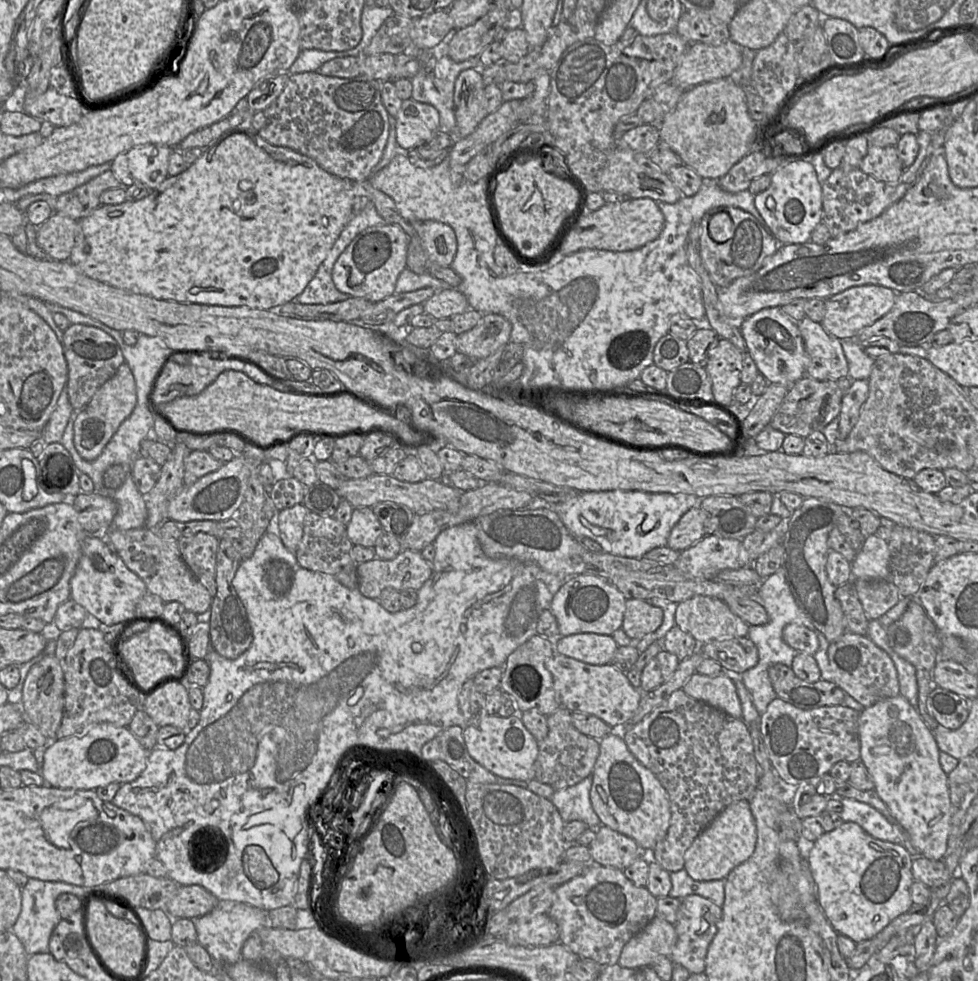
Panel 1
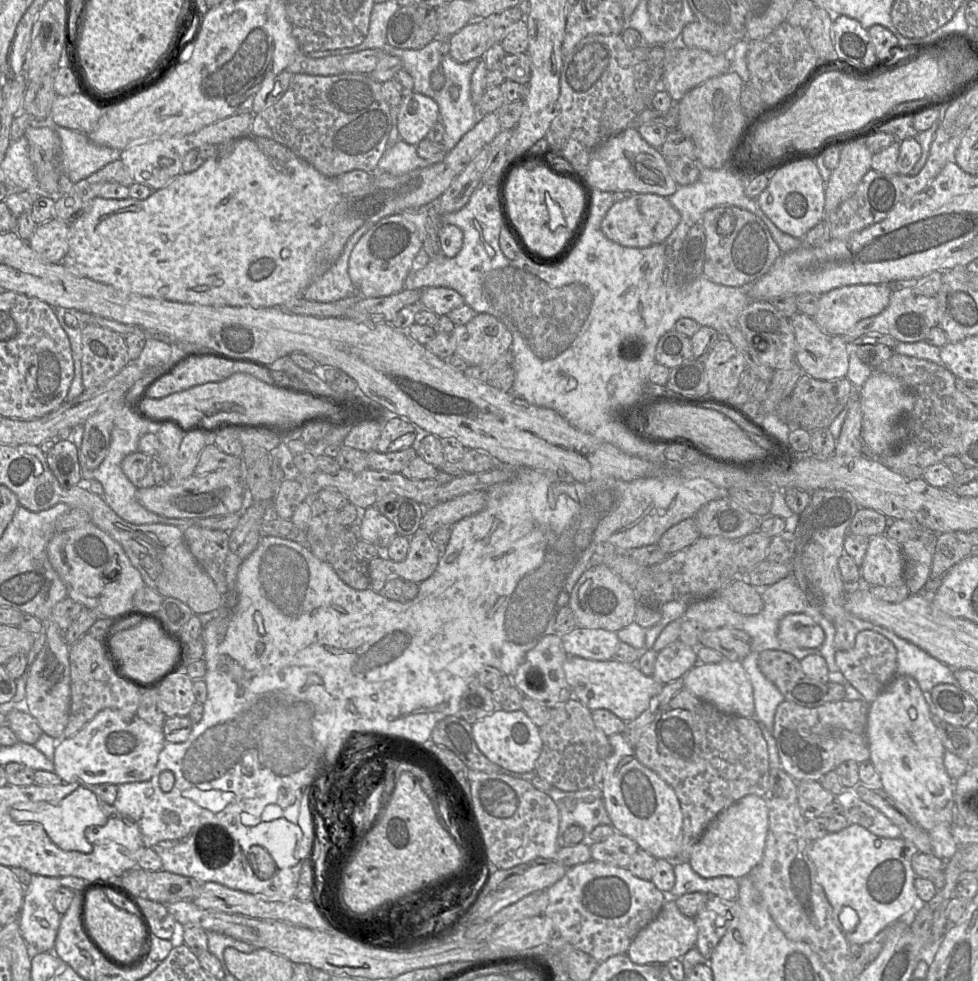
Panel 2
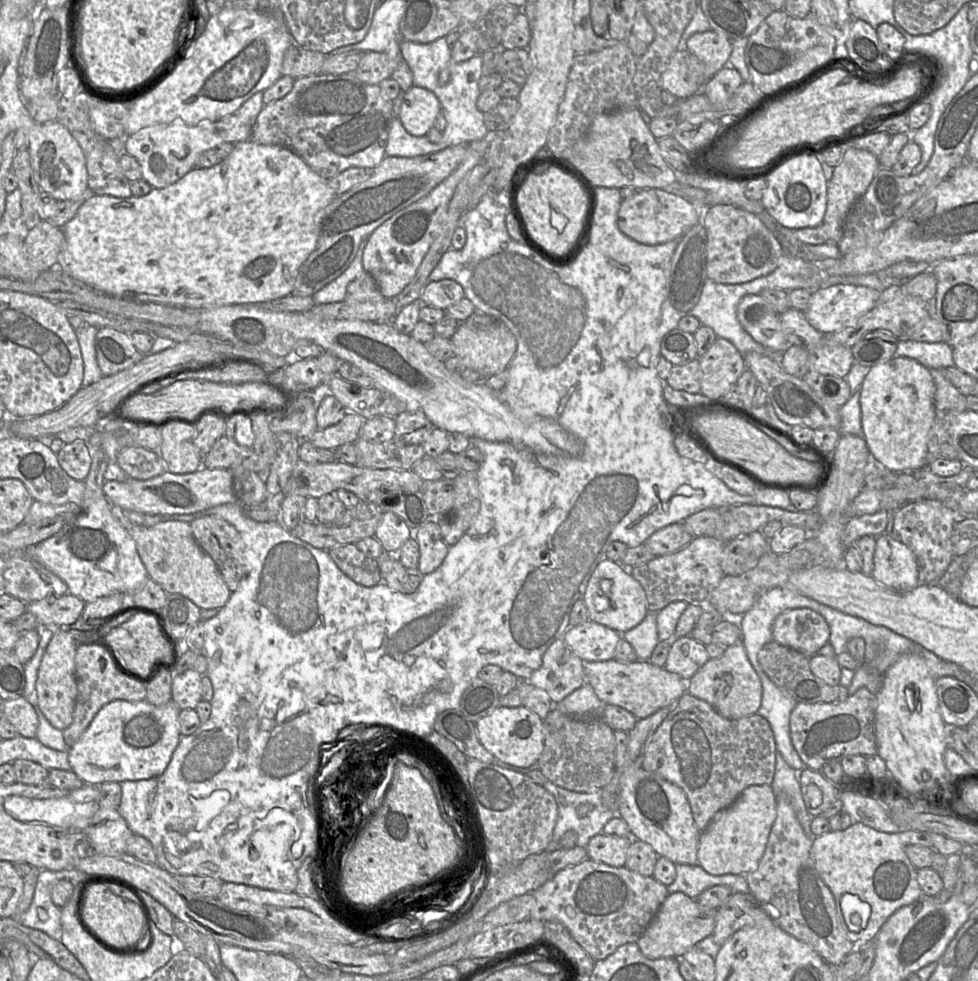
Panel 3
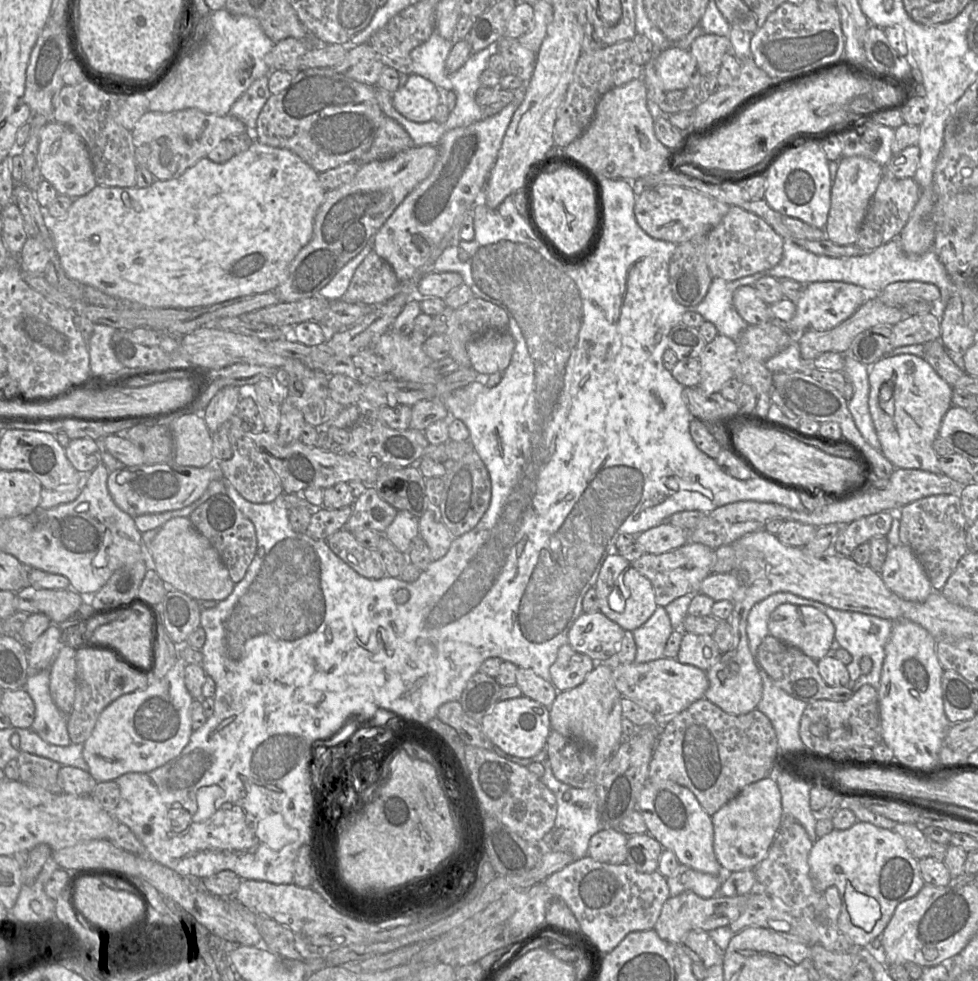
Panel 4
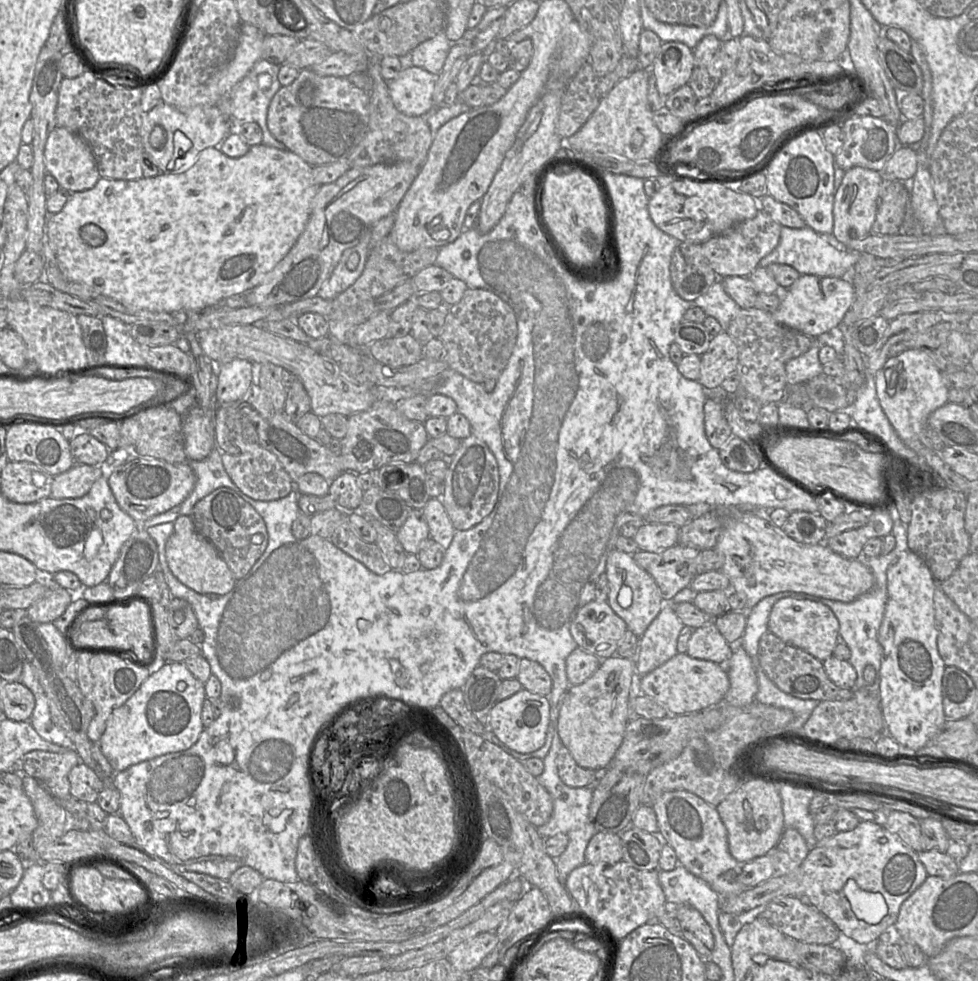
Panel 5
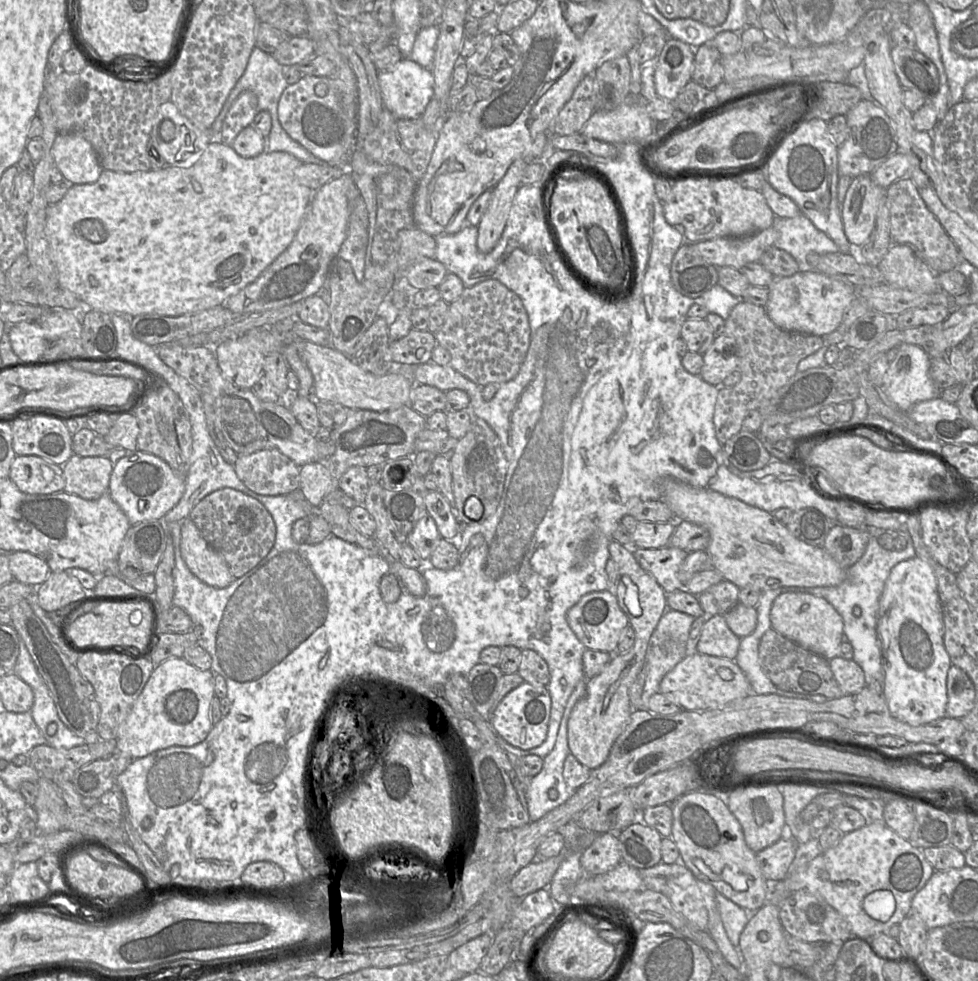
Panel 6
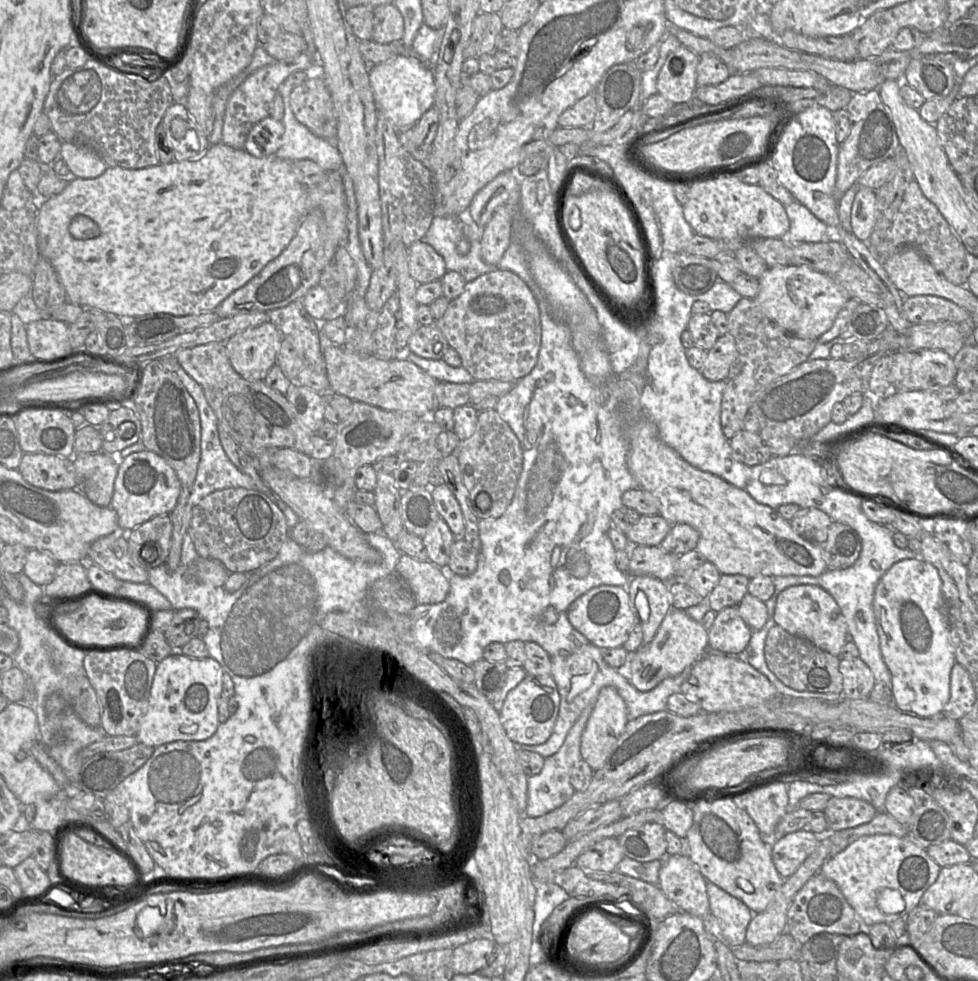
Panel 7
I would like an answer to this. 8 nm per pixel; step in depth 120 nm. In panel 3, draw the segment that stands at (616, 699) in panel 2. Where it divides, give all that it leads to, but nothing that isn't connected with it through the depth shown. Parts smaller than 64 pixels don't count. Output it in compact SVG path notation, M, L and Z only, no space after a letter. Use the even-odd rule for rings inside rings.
M615 658L606 661L583 661L585 683L592 686L598 698L605 704L620 706L637 719L643 719L660 708L675 704L687 692L688 680L649 661L622 662Z

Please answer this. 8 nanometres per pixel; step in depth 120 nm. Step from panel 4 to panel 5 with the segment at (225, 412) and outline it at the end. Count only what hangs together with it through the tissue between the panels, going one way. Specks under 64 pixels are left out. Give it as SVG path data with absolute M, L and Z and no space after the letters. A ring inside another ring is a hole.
M233 359L217 365L218 405L240 400L252 383L253 363L246 359Z

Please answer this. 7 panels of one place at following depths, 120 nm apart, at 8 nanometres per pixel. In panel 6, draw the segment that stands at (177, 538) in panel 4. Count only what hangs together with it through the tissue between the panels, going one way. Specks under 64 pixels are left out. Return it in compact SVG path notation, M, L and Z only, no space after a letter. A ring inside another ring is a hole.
M190 518L181 521L180 550L189 570L202 582L225 588L234 581L223 556L204 540Z

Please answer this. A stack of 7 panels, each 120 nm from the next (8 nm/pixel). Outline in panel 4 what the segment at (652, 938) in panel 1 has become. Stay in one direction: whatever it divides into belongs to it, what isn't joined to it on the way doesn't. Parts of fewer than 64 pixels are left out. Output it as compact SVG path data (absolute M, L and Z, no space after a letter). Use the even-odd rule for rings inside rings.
M684 891L677 896L669 897L665 901L653 929L660 939L673 944L681 944L682 939L690 931L702 930L708 932L718 927L729 926L743 911L748 898L749 894L735 897L717 894L712 898L704 899L692 891Z

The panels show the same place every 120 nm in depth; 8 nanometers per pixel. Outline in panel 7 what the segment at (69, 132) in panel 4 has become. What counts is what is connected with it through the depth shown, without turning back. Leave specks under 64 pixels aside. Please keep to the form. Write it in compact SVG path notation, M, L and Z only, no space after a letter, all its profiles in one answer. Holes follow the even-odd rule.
M62 142L59 155L77 178L96 178L108 168L97 152L79 143Z

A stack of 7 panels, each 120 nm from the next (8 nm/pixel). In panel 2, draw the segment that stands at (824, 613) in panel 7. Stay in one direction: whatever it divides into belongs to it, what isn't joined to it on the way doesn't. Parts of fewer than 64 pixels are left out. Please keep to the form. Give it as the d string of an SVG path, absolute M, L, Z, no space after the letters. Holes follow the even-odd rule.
M790 613L779 621L777 637L790 647L819 648L825 640L825 633L810 616Z

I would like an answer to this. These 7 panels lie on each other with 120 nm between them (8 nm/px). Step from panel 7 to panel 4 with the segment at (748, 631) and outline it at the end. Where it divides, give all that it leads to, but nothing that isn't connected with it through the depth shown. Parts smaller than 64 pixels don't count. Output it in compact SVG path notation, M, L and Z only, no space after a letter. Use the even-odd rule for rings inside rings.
M685 632L676 659L682 664L695 666L706 672L721 654L712 635Z

